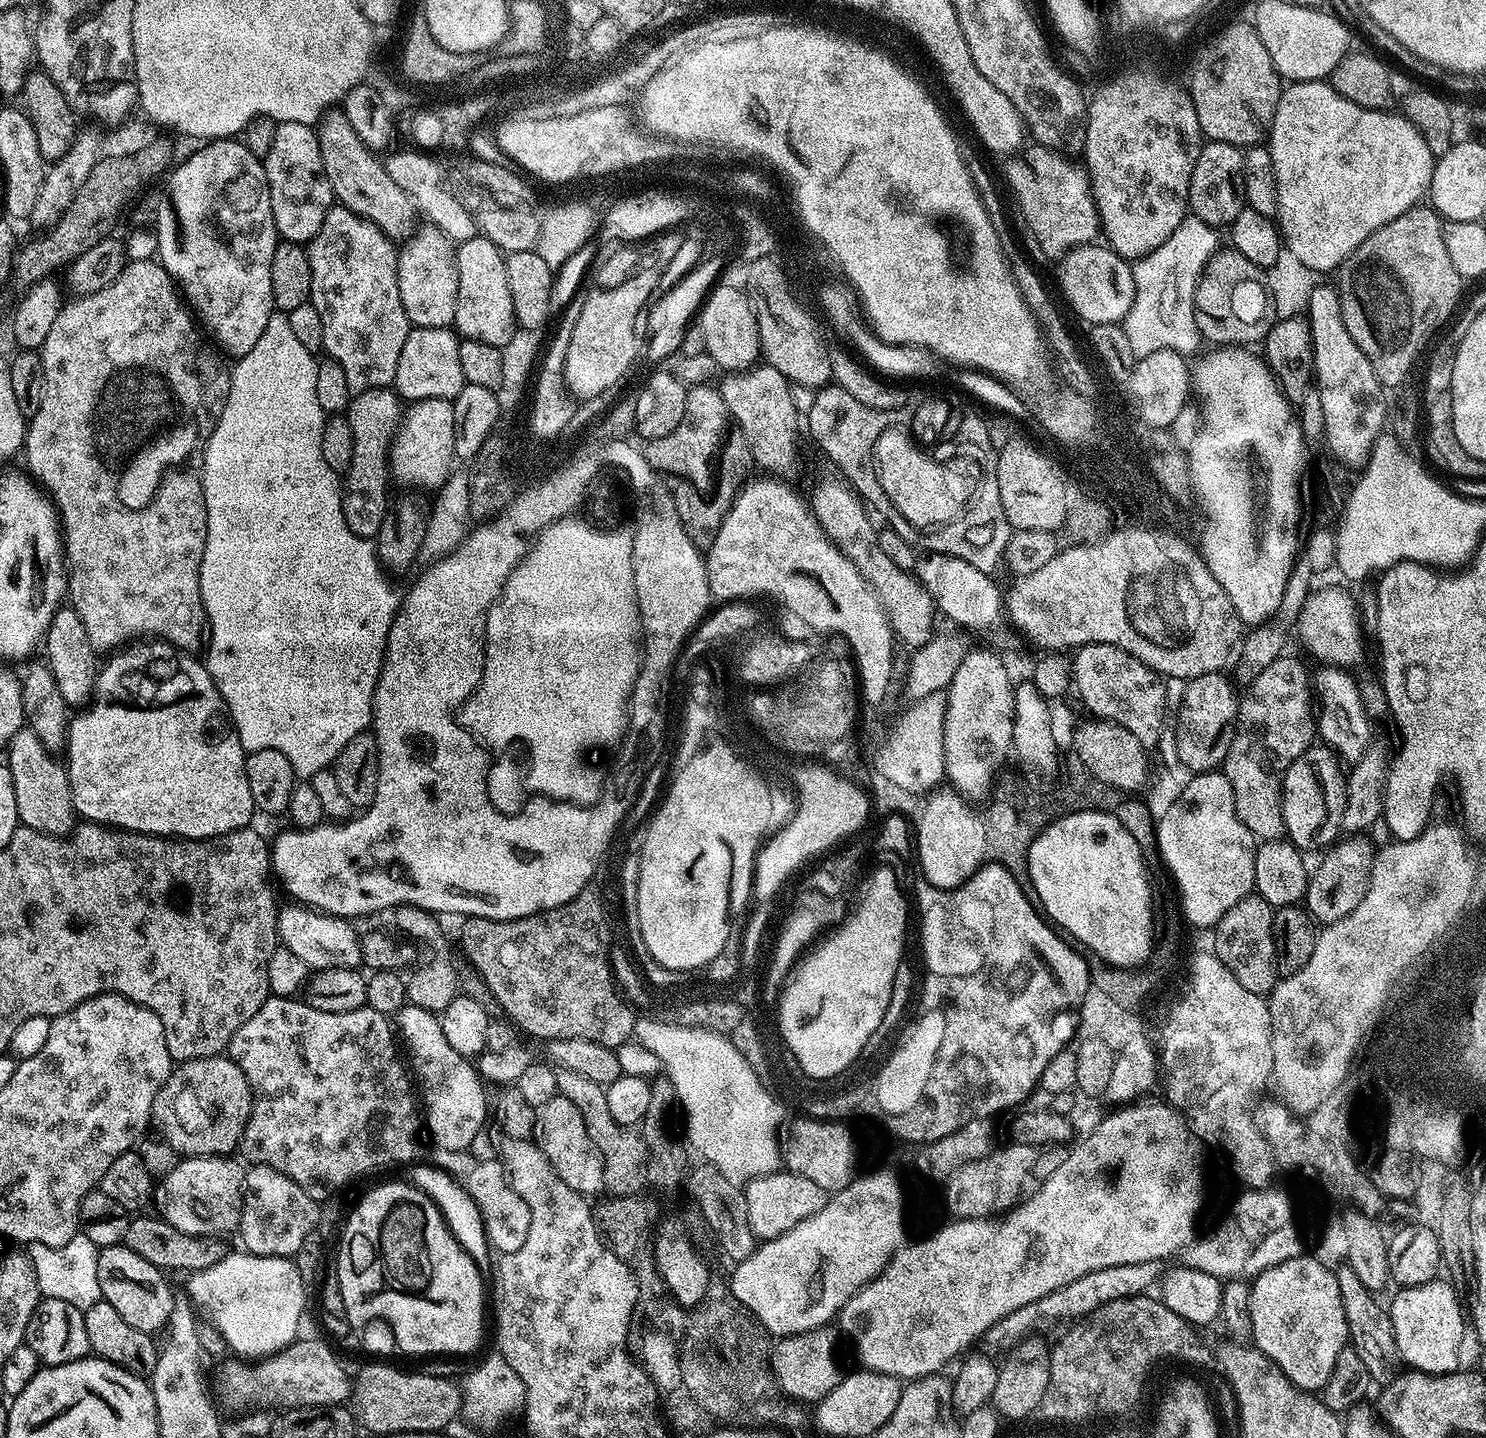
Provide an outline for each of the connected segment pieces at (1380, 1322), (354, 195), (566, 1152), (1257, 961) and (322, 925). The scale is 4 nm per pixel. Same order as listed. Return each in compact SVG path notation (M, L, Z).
M1346 1266L1335 1269L1338 1278L1338 1290L1344 1299L1344 1313L1348 1323L1348 1339L1350 1347L1362 1358L1368 1371L1369 1381L1373 1385L1387 1386L1394 1383L1400 1377L1402 1361L1398 1342L1394 1338L1394 1326L1392 1325L1392 1314L1387 1307L1384 1308L1376 1301L1377 1297L1366 1286L1362 1286L1358 1274Z
M328 110L324 112L315 125L315 129L318 150L322 152L322 166L326 170L326 178L330 182L332 195L338 201L339 207L348 208L354 214L374 222L393 242L400 242L411 236L414 231L412 219L417 219L418 216L416 205L402 190L398 190L398 186L394 186L390 174L386 174L383 163L372 157L375 156L373 149L365 146L362 138L358 138L354 126L350 126L350 118L346 118L344 111Z
M556 1095L546 1102L536 1113L536 1126L534 1131L535 1143L540 1145L542 1154L554 1166L558 1178L566 1182L576 1192L589 1194L603 1189L604 1160L598 1146L594 1144L590 1134L587 1133L586 1124L577 1106L562 1095Z
M1257 894L1243 896L1214 926L1211 951L1254 994L1264 996L1271 993L1278 983L1276 971L1276 951L1274 950L1274 934L1272 933L1272 913L1274 907Z
M288 902L285 908L283 905L279 909L276 917L279 943L285 948L294 950L294 954L298 954L298 958L302 958L302 962L306 962L309 969L312 970L319 970L321 968L359 969L361 967L358 932L355 932L348 924L351 923L343 916L329 916L327 912L321 912L301 902Z

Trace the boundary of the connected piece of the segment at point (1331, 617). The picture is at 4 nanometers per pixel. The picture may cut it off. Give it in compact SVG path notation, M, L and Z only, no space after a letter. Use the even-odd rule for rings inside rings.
M1336 587L1313 589L1294 620L1294 630L1301 644L1327 667L1353 670L1364 660L1363 628L1360 625L1359 605L1354 596Z

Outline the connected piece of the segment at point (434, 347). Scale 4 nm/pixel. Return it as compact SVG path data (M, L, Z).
M413 327L406 338L406 346L402 346L402 354L398 354L398 370L394 388L405 401L417 400L455 400L466 383L462 374L462 361L458 359L458 346L461 337L452 328L418 328Z

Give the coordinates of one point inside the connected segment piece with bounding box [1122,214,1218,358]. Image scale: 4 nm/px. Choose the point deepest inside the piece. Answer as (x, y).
(1163, 315)

